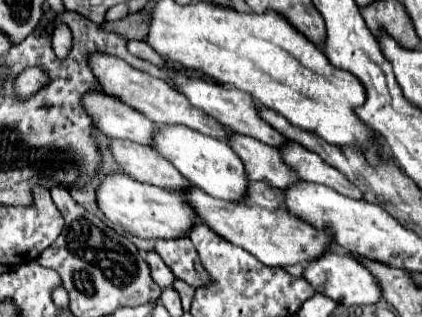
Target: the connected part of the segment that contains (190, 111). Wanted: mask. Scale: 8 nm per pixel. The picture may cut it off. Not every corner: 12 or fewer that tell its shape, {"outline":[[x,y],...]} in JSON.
{"outline":[[89,54],[103,92],[155,124],[225,140],[225,128],[117,56]]}

